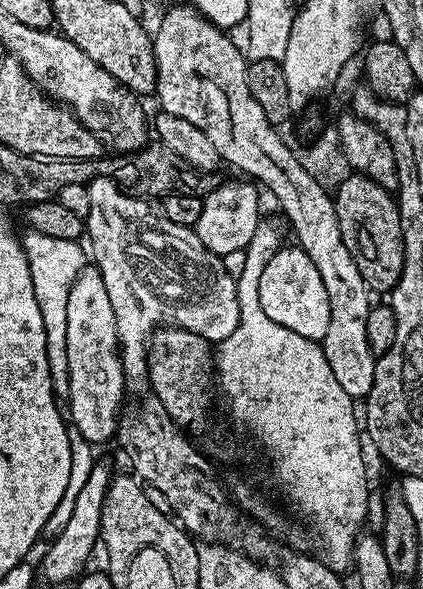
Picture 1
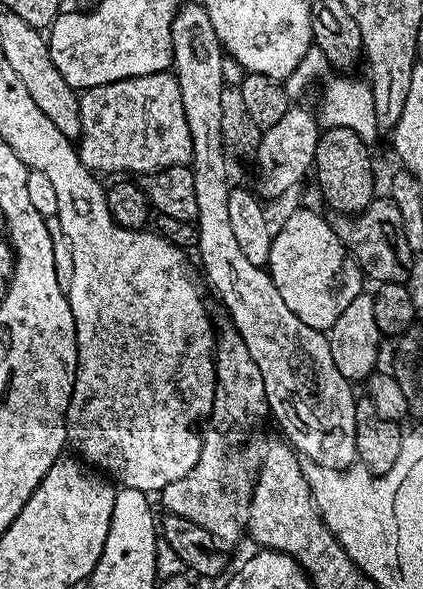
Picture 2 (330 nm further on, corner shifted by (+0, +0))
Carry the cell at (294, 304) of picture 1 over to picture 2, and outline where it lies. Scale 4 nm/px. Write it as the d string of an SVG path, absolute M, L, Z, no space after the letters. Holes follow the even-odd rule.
M308 208L290 213L284 225L275 229L266 271L278 294L282 294L282 302L306 326L319 332L331 329L346 306L366 288L364 273L346 246L342 246L338 234L334 234L331 223Z

